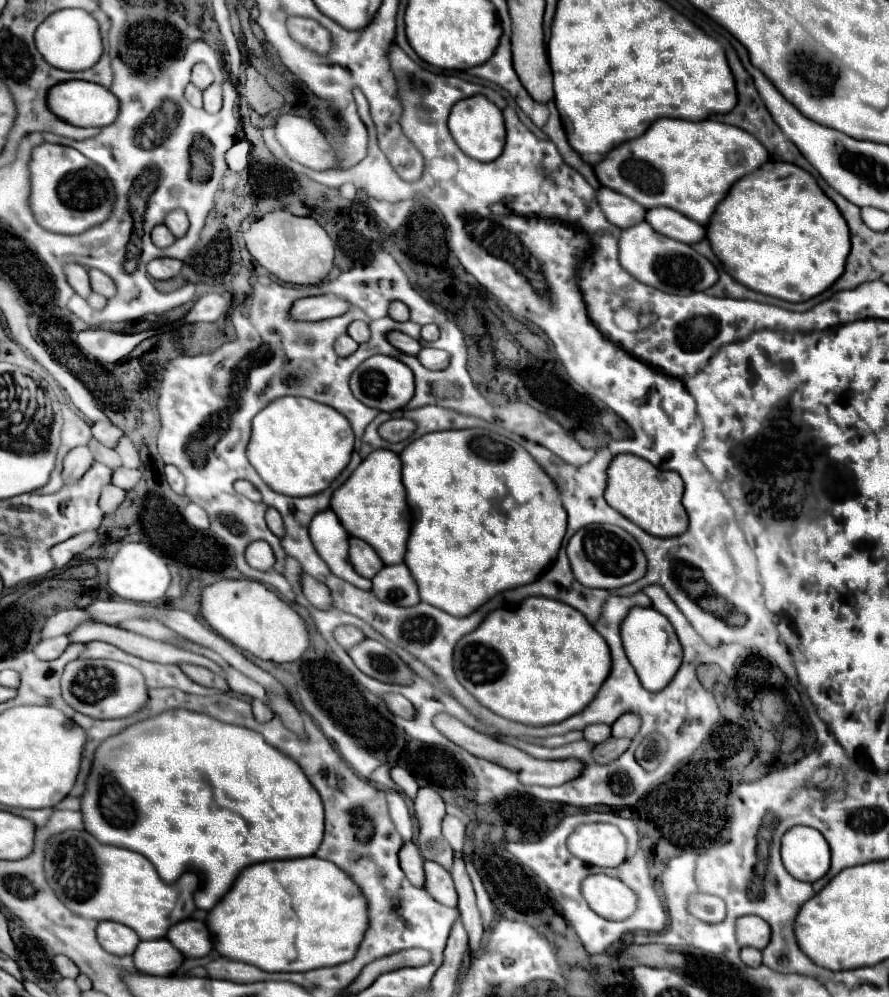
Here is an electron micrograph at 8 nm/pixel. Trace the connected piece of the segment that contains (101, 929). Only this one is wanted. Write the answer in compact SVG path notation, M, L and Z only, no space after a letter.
M99 922L97 940L105 952L115 956L129 956L139 944L139 936L131 928L117 922Z

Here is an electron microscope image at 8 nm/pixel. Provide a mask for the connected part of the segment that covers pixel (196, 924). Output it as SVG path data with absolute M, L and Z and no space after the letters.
M181 920L179 924L173 924L165 938L183 954L183 958L203 958L213 948L211 934L205 922L199 920Z

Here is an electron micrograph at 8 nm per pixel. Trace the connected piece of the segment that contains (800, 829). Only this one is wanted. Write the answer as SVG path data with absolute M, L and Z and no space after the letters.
M793 826L781 840L781 858L787 872L801 882L815 882L829 870L829 846L809 826Z

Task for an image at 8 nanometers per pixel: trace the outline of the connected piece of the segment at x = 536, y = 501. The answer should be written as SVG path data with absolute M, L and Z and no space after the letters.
M471 428L471 430L445 430L445 432L433 432L425 434L417 440L413 440L401 454L401 474L403 474L403 486L407 492L407 504L413 514L413 524L411 524L411 536L407 540L407 552L405 552L405 562L407 568L411 568L411 576L415 576L415 582L419 584L419 598L421 602L427 602L443 612L451 612L451 616L467 616L481 604L485 604L491 596L535 582L553 562L555 556L561 548L563 536L565 536L565 526L567 526L567 514L563 510L561 498L557 494L557 488L553 480L535 464L531 454L519 446L517 442L495 434L491 430L481 430L481 428Z

